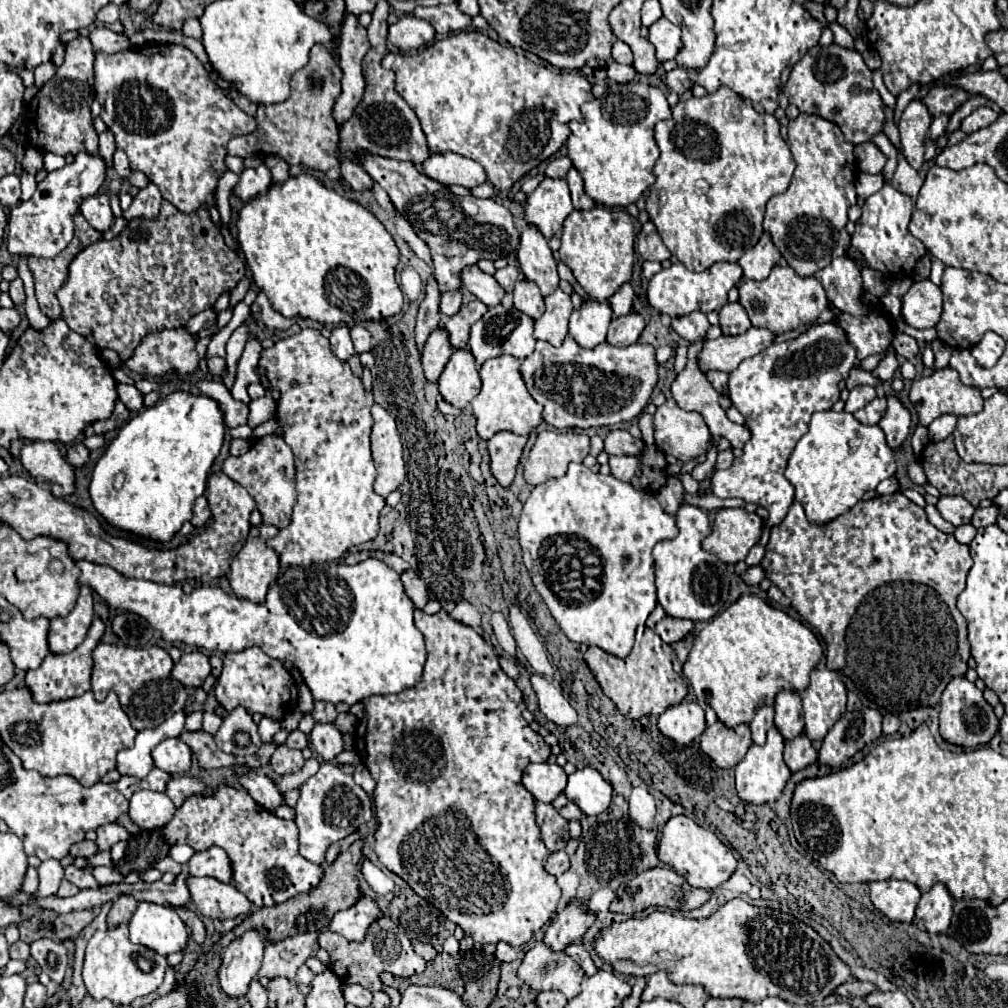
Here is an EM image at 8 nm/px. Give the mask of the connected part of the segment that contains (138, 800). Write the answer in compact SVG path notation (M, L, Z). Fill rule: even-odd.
M138 790L130 798L128 816L132 822L144 830L161 828L174 814L174 804L166 794L152 790Z

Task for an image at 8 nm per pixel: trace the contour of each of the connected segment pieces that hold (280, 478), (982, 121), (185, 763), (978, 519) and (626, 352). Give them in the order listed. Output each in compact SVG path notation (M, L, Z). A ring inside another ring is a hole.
M270 434L252 444L252 448L242 456L230 456L222 472L244 486L248 494L254 498L264 524L272 524L276 528L284 528L290 524L292 508L296 504L296 486L294 486L294 454L290 446L282 440L282 436Z
M980 106L980 108L976 108L970 116L966 116L966 118L960 122L960 130L962 130L964 134L972 134L972 132L976 132L976 130L980 130L980 128L990 126L996 118L998 118L998 114L996 114L992 108Z
M166 738L152 750L152 760L164 772L182 774L190 770L192 750L180 738Z
M990 506L990 508L976 508L970 524L974 528L982 528L982 526L990 526L996 522L996 514L998 514L998 508L996 506Z
M566 336L562 346L536 342L536 350L520 364L522 378L532 398L544 406L544 422L554 428L596 428L628 422L642 414L658 384L656 348L652 344L614 346L602 342L596 348L582 348Z

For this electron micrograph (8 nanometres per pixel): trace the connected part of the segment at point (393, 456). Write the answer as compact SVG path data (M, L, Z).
M374 404L372 416L374 416L372 458L376 462L376 472L378 472L378 478L374 482L374 492L386 498L406 478L406 464L402 458L404 446L400 442L396 420L386 408Z

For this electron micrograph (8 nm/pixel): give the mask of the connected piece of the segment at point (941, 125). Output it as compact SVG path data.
M944 114L932 117L928 134L926 134L926 142L930 140L936 141L940 136L943 136L946 133L949 118L950 115Z

